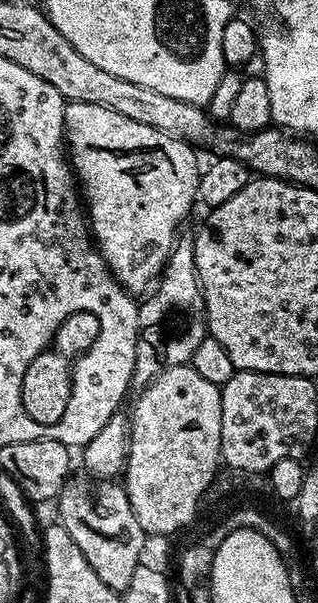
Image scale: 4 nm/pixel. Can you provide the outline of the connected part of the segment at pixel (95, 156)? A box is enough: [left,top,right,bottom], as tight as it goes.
[63,101,201,296]

